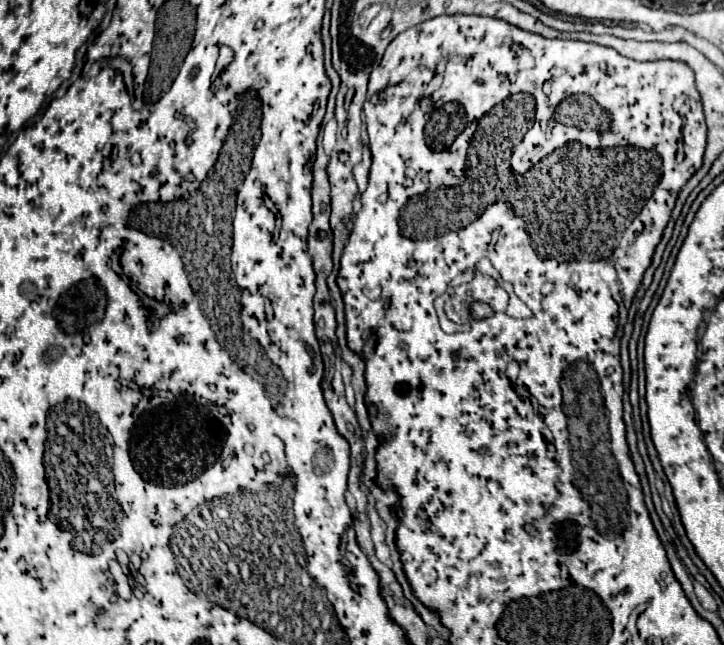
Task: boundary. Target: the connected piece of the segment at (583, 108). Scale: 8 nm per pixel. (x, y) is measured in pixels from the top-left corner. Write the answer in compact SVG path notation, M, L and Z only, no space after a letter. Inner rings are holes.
M576 94L564 98L556 112L554 120L580 128L580 130L606 130L610 126L610 116L600 108L588 94Z

